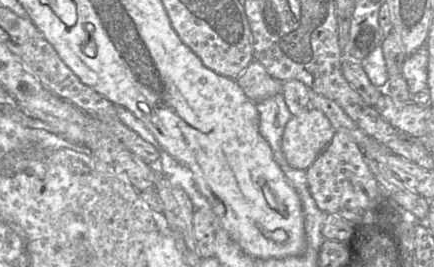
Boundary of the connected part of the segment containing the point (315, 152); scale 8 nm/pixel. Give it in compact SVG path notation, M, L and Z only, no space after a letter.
M308 108L285 126L282 152L288 165L307 170L330 144L335 133L329 119L318 109Z

